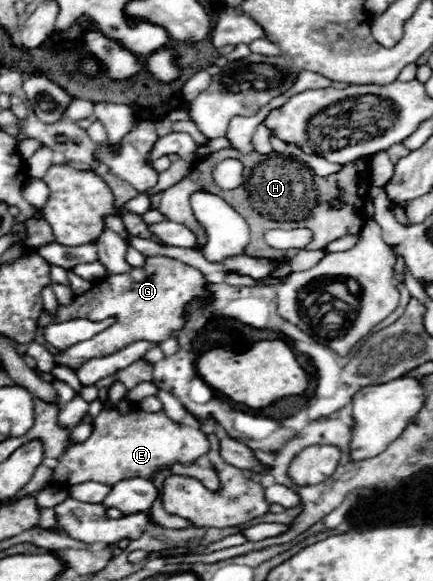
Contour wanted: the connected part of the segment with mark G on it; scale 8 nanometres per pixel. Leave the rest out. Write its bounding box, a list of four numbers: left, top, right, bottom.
[36,257,214,371]

